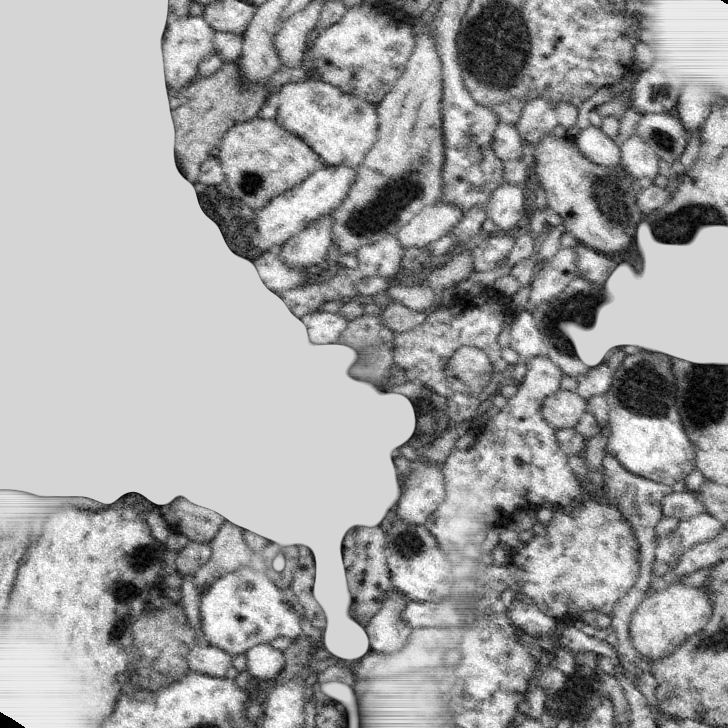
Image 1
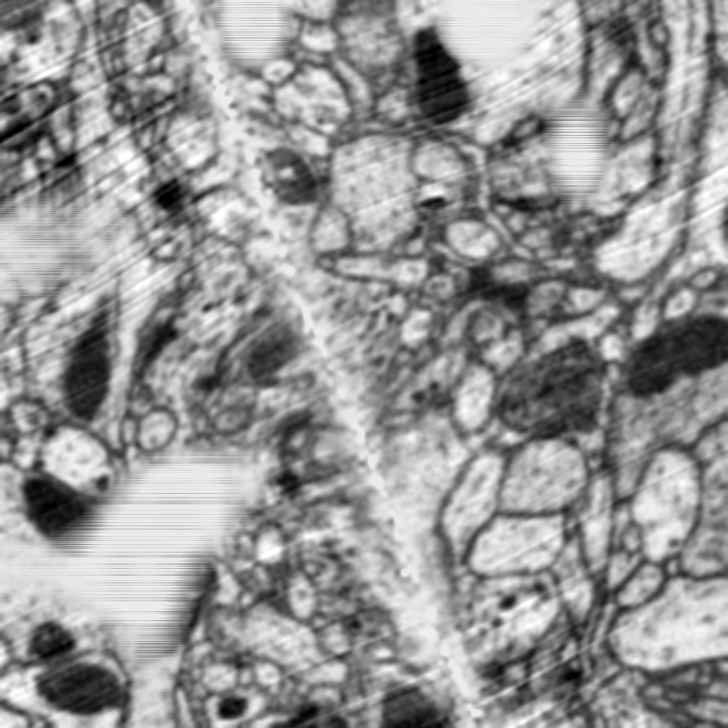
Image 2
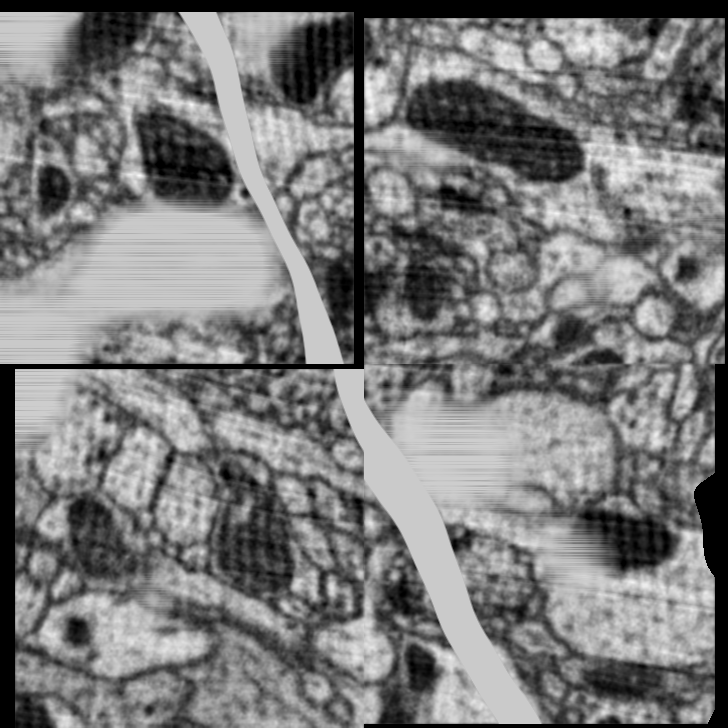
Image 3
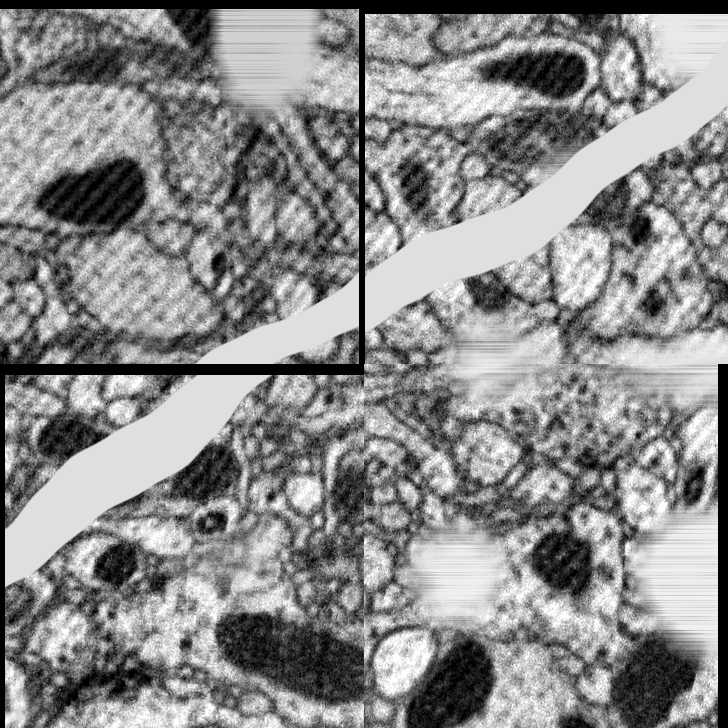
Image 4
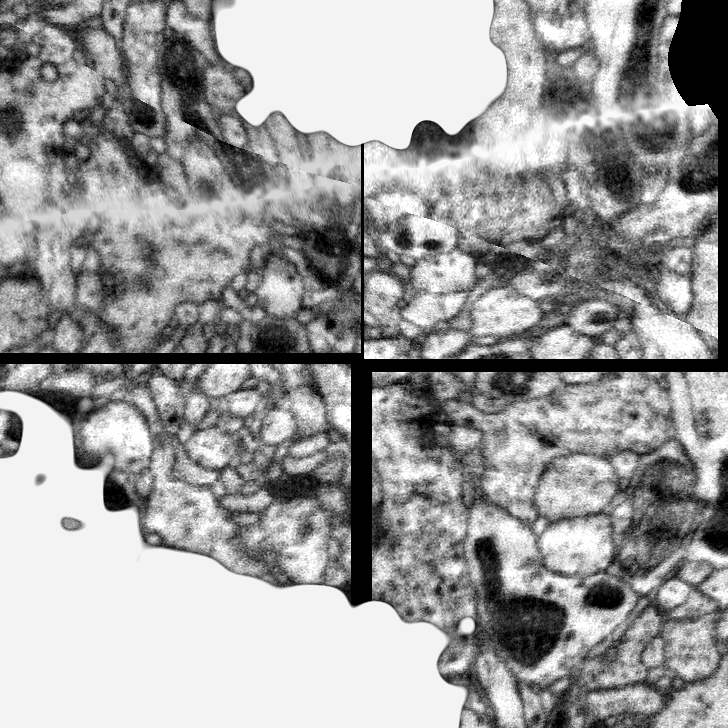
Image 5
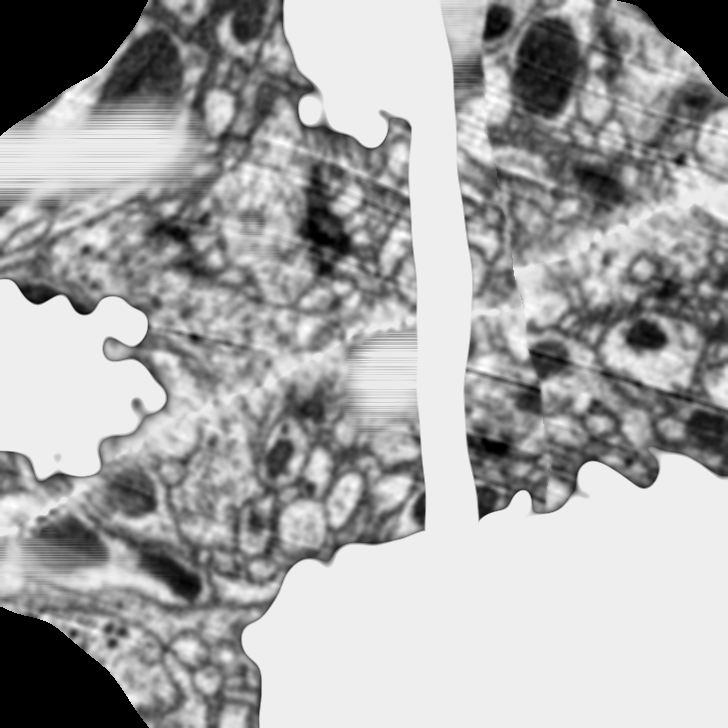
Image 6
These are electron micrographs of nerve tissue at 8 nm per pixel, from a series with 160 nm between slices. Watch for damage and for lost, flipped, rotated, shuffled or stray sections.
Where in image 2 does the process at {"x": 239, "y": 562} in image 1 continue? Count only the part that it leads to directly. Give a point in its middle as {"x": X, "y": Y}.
{"x": 360, "y": 91}

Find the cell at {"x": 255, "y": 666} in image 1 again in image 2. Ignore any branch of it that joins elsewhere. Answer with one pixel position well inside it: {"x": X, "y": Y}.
{"x": 274, "y": 72}

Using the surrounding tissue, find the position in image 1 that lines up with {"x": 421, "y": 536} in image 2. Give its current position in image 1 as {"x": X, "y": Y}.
{"x": 388, "y": 174}

